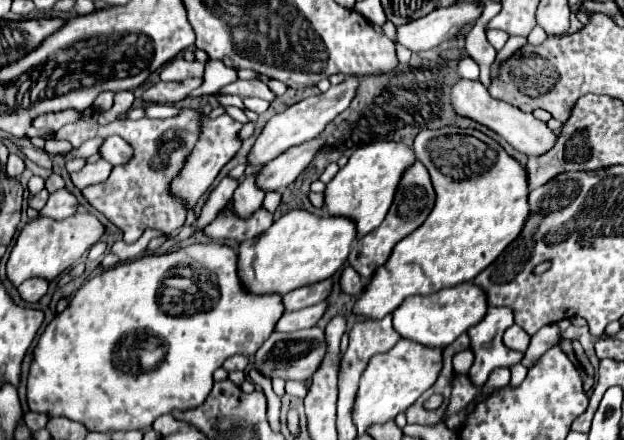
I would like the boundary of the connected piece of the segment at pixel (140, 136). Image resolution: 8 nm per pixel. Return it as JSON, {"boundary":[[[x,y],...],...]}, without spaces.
{"boundary":[[[183,110],[175,118],[165,118],[165,120],[155,120],[155,118],[141,118],[141,120],[115,120],[111,124],[101,125],[98,122],[84,122],[80,120],[73,124],[68,124],[59,129],[55,134],[47,130],[37,130],[30,127],[26,132],[26,137],[43,137],[45,139],[66,139],[70,141],[74,148],[79,147],[83,142],[94,137],[107,137],[111,135],[121,136],[135,148],[135,156],[131,158],[129,164],[115,166],[111,176],[95,186],[83,188],[83,196],[87,202],[99,210],[111,224],[123,230],[123,240],[135,242],[141,234],[143,228],[159,228],[167,236],[175,230],[179,230],[185,222],[183,208],[167,196],[167,180],[179,172],[179,164],[183,164],[183,156],[191,152],[195,146],[195,140],[199,138],[199,114],[193,110]]]}

